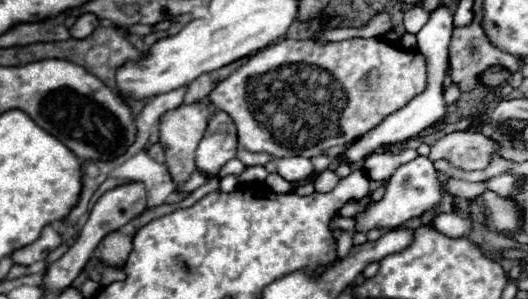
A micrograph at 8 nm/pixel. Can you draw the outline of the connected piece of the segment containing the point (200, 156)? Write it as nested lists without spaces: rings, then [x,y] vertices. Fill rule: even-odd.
[[[217,112],[209,120],[209,128],[197,148],[197,168],[207,176],[215,176],[219,168],[237,154],[237,130],[229,114]]]

